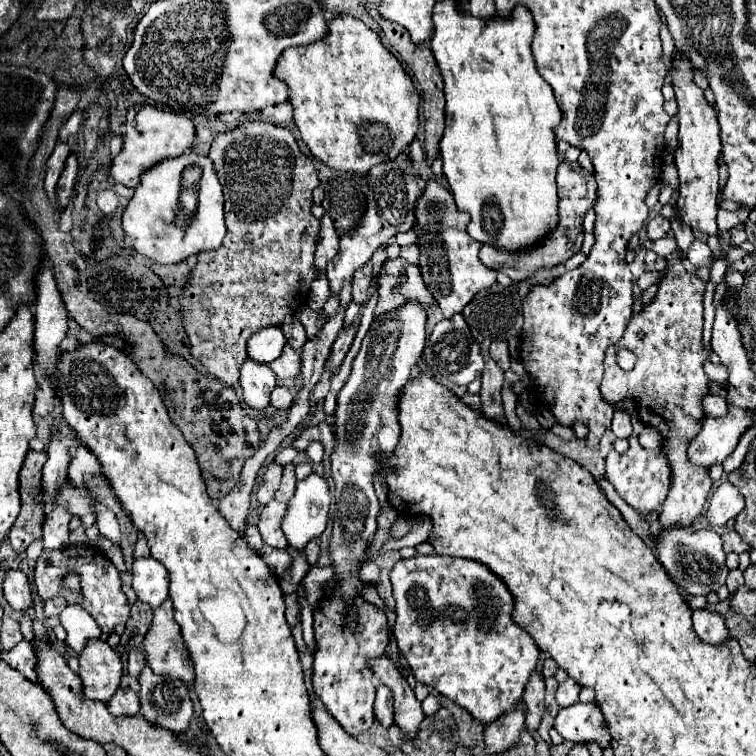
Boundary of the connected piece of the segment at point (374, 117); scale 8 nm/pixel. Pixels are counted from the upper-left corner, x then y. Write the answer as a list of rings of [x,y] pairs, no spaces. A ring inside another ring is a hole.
[[[350,15],[334,17],[328,25],[328,37],[324,41],[286,49],[274,73],[290,89],[288,101],[294,107],[294,123],[298,125],[310,153],[332,169],[368,175],[374,165],[396,159],[416,139],[416,131],[420,127],[418,89],[402,69],[400,61],[382,45],[380,35],[366,27],[360,19]]]

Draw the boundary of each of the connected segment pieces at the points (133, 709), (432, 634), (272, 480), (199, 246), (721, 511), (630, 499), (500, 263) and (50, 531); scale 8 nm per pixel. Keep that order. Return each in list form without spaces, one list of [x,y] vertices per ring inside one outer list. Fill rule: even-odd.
[[[120,687],[120,691],[116,691],[116,695],[108,701],[108,709],[112,715],[138,715],[140,713],[140,701],[138,701],[138,693],[132,691],[130,687]]]
[[[416,555],[412,559],[400,559],[390,573],[390,581],[392,581],[392,589],[394,589],[396,615],[398,615],[396,625],[394,625],[394,635],[396,635],[396,641],[398,641],[398,649],[408,659],[408,665],[414,671],[416,679],[422,681],[422,683],[428,683],[430,687],[440,691],[444,697],[448,697],[450,701],[454,701],[456,705],[466,709],[476,723],[490,725],[492,721],[496,721],[504,713],[510,713],[522,701],[526,683],[528,683],[530,675],[536,671],[536,665],[538,665],[538,659],[540,659],[540,649],[534,643],[534,639],[512,619],[514,597],[508,591],[506,583],[498,575],[492,575],[492,571],[486,565],[472,561],[472,559],[460,559],[460,557],[450,557],[450,555]]]
[[[272,461],[272,463],[266,467],[266,471],[264,471],[264,475],[262,475],[262,483],[260,483],[260,487],[258,487],[258,501],[260,501],[260,505],[266,505],[266,503],[274,497],[276,489],[280,487],[282,471],[284,471],[284,467],[282,467],[280,463],[276,463],[276,461]]]
[[[188,153],[180,155],[176,159],[164,159],[164,163],[158,163],[152,167],[152,171],[146,171],[142,175],[140,185],[136,187],[134,197],[130,199],[128,207],[122,215],[122,229],[132,239],[132,247],[154,259],[156,263],[170,265],[184,261],[188,255],[196,255],[200,251],[214,251],[220,247],[226,225],[224,225],[224,193],[222,185],[218,181],[218,175],[212,167],[212,161],[208,157]],[[190,165],[198,165],[202,171],[200,183],[198,183],[198,209],[192,215],[190,223],[182,221],[182,207],[180,207],[180,191],[182,191],[182,171]]]
[[[722,481],[710,497],[706,517],[712,527],[724,527],[742,509],[744,509],[744,497],[738,491],[738,487],[734,487],[730,481]]]
[[[630,435],[630,449],[628,453],[620,455],[616,451],[610,451],[606,457],[606,473],[604,479],[616,489],[616,493],[640,515],[648,515],[662,507],[664,499],[670,493],[672,487],[672,467],[668,463],[668,455],[664,447],[658,449],[644,449],[638,441],[638,435]]]
[[[562,161],[558,165],[558,199],[560,199],[558,201],[558,227],[554,231],[550,231],[542,243],[538,243],[530,249],[524,249],[524,251],[516,251],[516,253],[498,249],[494,245],[482,245],[480,261],[486,263],[486,267],[490,267],[490,269],[506,273],[512,281],[526,281],[542,269],[568,261],[582,247],[582,241],[584,241],[582,221],[584,221],[586,211],[592,209],[596,203],[596,189],[598,189],[598,183],[596,183],[594,173],[582,169],[578,165],[578,161],[574,161],[574,163]]]
[[[60,505],[54,509],[52,515],[44,521],[44,549],[60,549],[68,545],[68,523],[70,523],[70,513],[66,505]]]

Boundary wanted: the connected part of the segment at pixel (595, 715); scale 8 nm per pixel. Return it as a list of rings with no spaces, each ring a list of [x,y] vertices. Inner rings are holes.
[[[574,703],[566,709],[560,709],[554,719],[554,729],[572,743],[596,741],[602,749],[610,745],[608,727],[596,703]]]

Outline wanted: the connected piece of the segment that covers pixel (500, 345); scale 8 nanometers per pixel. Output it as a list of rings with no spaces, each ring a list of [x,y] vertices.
[[[492,341],[490,357],[500,365],[502,371],[510,369],[510,355],[508,355],[508,343],[506,341]]]

